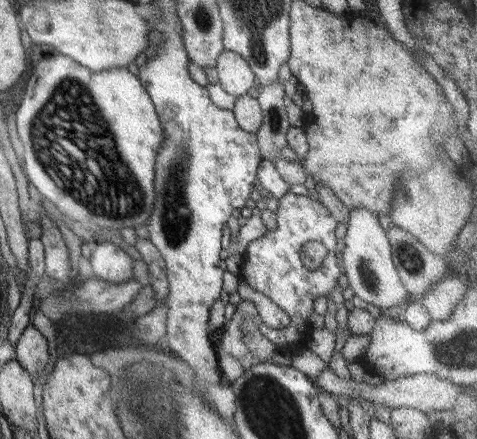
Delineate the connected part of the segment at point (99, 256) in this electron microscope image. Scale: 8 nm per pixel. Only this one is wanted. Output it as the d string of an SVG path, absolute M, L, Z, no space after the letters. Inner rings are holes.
M97 243L92 251L91 263L98 279L110 283L124 283L133 277L133 260L112 243Z

